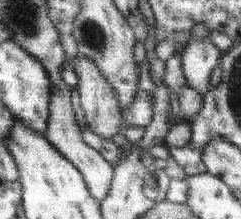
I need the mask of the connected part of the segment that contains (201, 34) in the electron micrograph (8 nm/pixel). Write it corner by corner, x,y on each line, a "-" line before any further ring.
195,23
190,31
191,38
182,52
182,74
186,85
195,88
203,98
213,88
209,80
213,69
220,64
223,52
207,39
209,27

